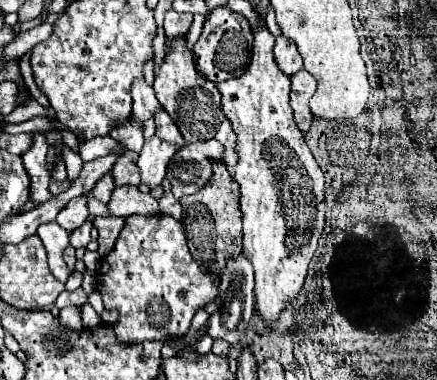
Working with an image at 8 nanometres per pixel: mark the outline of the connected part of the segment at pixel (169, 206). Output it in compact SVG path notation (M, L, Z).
M164 187L164 193L158 199L158 203L160 203L160 213L172 215L174 219L180 219L182 217L182 207L180 207L178 199L172 195L172 191L168 187Z

